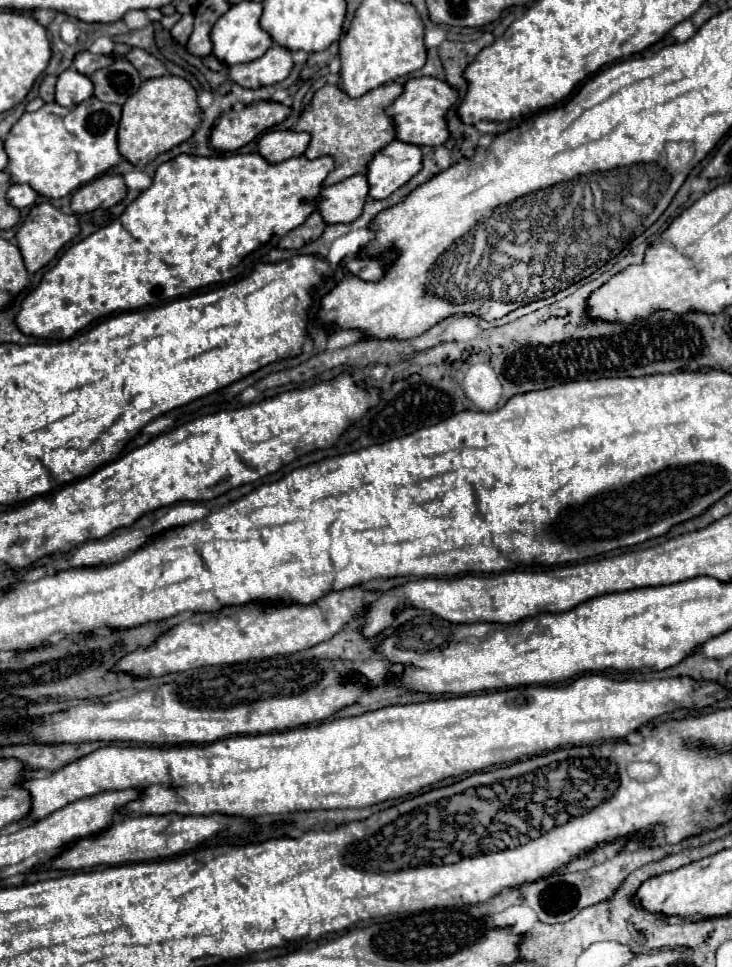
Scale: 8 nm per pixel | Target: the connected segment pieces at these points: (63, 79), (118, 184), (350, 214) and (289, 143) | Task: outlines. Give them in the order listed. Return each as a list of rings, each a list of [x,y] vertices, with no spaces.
[[[68,68],[58,76],[54,102],[60,106],[76,106],[88,100],[92,96],[92,90],[94,86],[88,76],[76,72],[74,68]]]
[[[104,174],[96,180],[80,186],[72,196],[72,210],[76,214],[92,212],[98,208],[110,208],[122,202],[126,196],[124,176],[120,174]]]
[[[362,174],[350,176],[338,184],[326,186],[316,196],[316,210],[326,224],[348,224],[362,214],[368,198],[368,180]]]
[[[268,132],[258,140],[258,154],[268,164],[278,164],[294,156],[302,156],[310,142],[310,134],[306,132]]]

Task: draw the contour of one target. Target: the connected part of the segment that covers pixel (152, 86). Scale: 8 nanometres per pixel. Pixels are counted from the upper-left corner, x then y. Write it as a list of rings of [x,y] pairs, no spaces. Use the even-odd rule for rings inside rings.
[[[166,74],[144,80],[142,86],[124,102],[118,122],[118,152],[136,168],[144,168],[158,154],[186,142],[202,120],[202,110],[196,102],[194,88],[178,76]]]

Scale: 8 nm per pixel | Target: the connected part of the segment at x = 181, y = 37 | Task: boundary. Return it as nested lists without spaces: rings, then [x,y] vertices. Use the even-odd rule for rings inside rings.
[[[184,14],[184,16],[172,26],[170,34],[172,34],[174,40],[178,40],[178,44],[186,44],[186,40],[188,40],[188,36],[190,36],[190,32],[192,32],[192,22],[194,22],[194,16],[192,16],[192,14]]]

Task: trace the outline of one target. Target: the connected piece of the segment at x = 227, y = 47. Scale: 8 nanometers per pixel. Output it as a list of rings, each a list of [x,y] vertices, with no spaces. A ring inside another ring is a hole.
[[[240,2],[230,6],[230,10],[224,16],[220,16],[220,20],[216,20],[216,24],[212,26],[212,56],[218,58],[224,66],[244,64],[260,58],[272,46],[272,38],[258,24],[260,14],[260,2]]]

